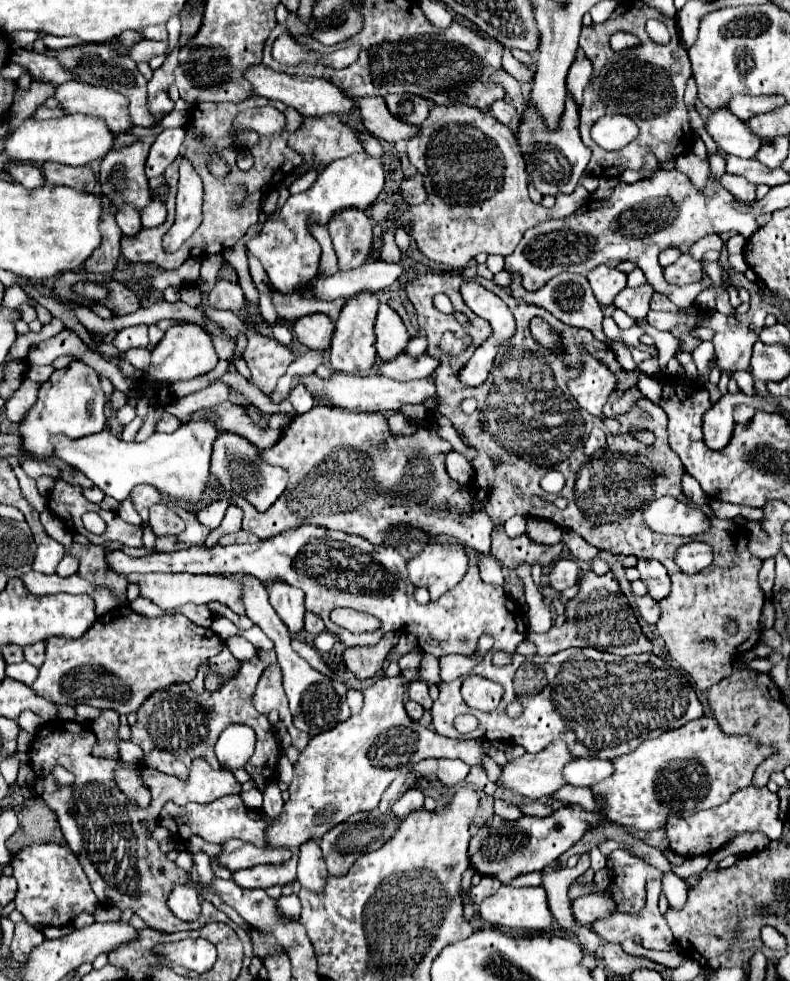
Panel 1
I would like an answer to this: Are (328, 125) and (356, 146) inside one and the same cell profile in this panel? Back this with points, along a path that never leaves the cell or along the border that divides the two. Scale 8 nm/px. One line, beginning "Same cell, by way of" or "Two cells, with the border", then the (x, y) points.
Same cell, by way of (345, 131)

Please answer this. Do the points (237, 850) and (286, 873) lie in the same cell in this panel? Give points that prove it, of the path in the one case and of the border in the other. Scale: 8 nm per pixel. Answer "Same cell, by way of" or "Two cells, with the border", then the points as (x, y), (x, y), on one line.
Two cells, with the border (232, 872), (239, 871), (242, 869), (249, 869), (263, 864), (279, 865), (288, 862), (293, 857), (293, 854), (295, 852)

